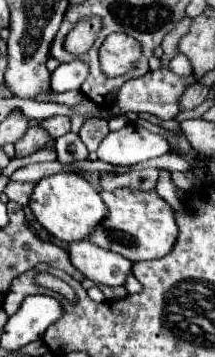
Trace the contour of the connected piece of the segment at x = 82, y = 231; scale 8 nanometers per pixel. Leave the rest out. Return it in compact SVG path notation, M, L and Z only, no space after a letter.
M54 174L42 178L32 192L30 208L38 222L52 236L68 244L76 240L88 240L94 228L98 228L102 220L108 216L108 208L100 200L100 192L82 174Z

